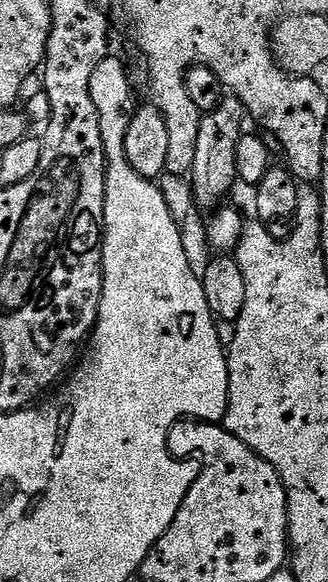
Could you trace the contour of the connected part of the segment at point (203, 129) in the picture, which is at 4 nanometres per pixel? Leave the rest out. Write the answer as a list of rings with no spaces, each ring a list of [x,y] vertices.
[[[232,94],[226,95],[215,110],[202,115],[199,138],[195,142],[195,162],[191,173],[193,196],[197,199],[199,207],[209,208],[208,210],[216,209],[224,201],[221,199],[232,190],[233,184],[238,183],[237,143],[241,141],[243,135],[241,119],[244,121],[246,116],[244,102]]]

